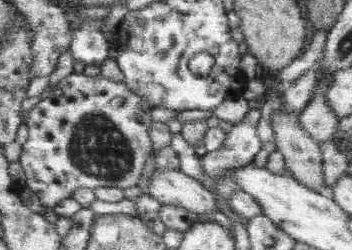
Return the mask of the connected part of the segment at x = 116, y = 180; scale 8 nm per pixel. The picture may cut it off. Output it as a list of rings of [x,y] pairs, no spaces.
[[[71,73],[58,82],[50,96],[35,104],[27,114],[26,126],[29,136],[22,146],[19,160],[26,175],[25,185],[33,191],[40,203],[50,208],[63,199],[73,197],[74,191],[86,187],[135,187],[141,181],[145,163],[154,154],[150,137],[152,105],[142,95],[133,91],[124,82],[118,83],[100,74],[95,77]]]

